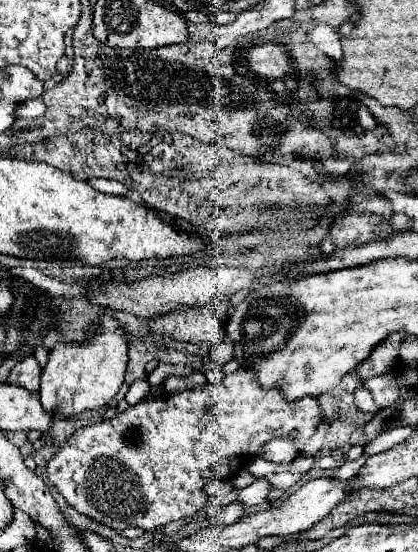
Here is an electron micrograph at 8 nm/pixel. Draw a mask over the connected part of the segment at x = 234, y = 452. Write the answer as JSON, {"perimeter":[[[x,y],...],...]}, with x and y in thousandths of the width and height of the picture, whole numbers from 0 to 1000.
{"perimeter":[[[567,668],[524,694],[486,694],[462,705],[395,712],[380,719],[361,716],[261,763],[184,777],[117,832],[112,861],[175,922],[237,944],[242,951],[275,962],[294,962],[304,955],[366,962],[471,929],[495,911],[495,875],[514,868],[553,871],[572,853],[596,846],[624,810],[648,795],[682,792],[720,813],[744,795],[763,766],[768,745],[754,719],[720,719],[720,726],[701,726],[701,734],[691,734],[663,705],[624,705],[600,668]]]}

